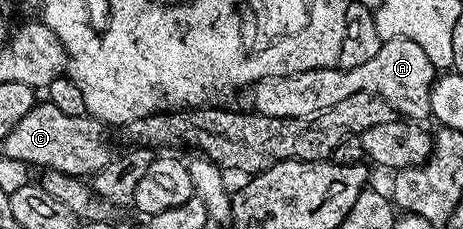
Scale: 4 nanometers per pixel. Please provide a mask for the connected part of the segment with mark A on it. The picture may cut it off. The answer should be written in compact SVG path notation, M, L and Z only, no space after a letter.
M389 39L384 41L381 52L377 52L373 60L361 64L361 68L306 70L300 74L286 74L284 78L264 78L255 83L250 94L254 113L278 118L309 118L316 112L333 109L345 96L357 92L376 93L393 107L396 115L407 120L423 120L431 113L430 94L436 78L437 69L421 44L409 39Z

